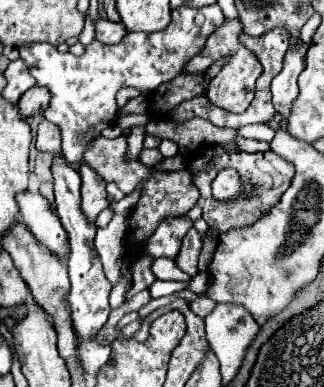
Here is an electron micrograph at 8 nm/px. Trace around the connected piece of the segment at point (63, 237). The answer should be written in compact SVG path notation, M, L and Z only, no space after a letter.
M22 192L16 200L20 206L20 216L36 240L58 256L68 254L68 234L62 228L58 214L52 212L52 204L38 192Z

